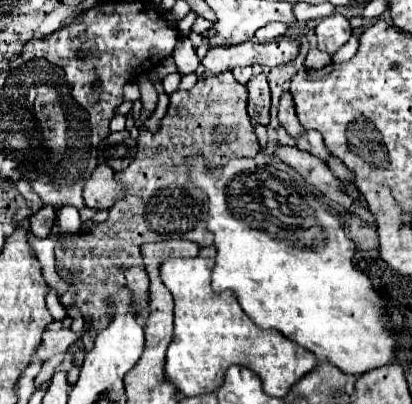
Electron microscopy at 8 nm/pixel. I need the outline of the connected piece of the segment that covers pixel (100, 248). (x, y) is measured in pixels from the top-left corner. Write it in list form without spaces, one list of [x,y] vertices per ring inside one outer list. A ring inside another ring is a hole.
[[[224,71],[222,75],[214,75],[214,77],[200,77],[198,83],[190,91],[176,91],[174,95],[170,95],[170,107],[168,107],[168,113],[162,117],[158,131],[150,131],[142,127],[140,137],[138,137],[140,151],[134,163],[126,171],[116,173],[116,179],[122,185],[126,185],[126,197],[110,209],[108,219],[104,223],[94,225],[92,229],[82,227],[76,233],[60,235],[56,243],[56,261],[64,265],[66,269],[72,269],[72,273],[76,275],[74,283],[70,283],[70,291],[62,295],[60,301],[64,307],[70,307],[70,305],[78,307],[82,315],[90,319],[90,329],[82,337],[82,343],[88,351],[94,345],[96,335],[104,327],[108,327],[108,321],[112,319],[108,299],[118,287],[128,287],[132,291],[134,295],[132,305],[136,309],[134,311],[136,317],[140,317],[144,309],[148,307],[148,275],[144,271],[142,255],[140,255],[140,247],[144,243],[164,241],[164,239],[188,239],[188,241],[198,243],[200,247],[212,245],[214,237],[206,229],[206,219],[208,219],[206,193],[200,191],[190,181],[186,173],[188,171],[186,157],[194,157],[202,153],[202,157],[206,159],[206,167],[222,167],[234,157],[256,157],[256,153],[260,151],[260,145],[254,133],[254,125],[250,123],[250,117],[246,113],[246,99],[248,99],[248,91],[244,85],[236,83],[236,79],[232,77],[232,71]]]

